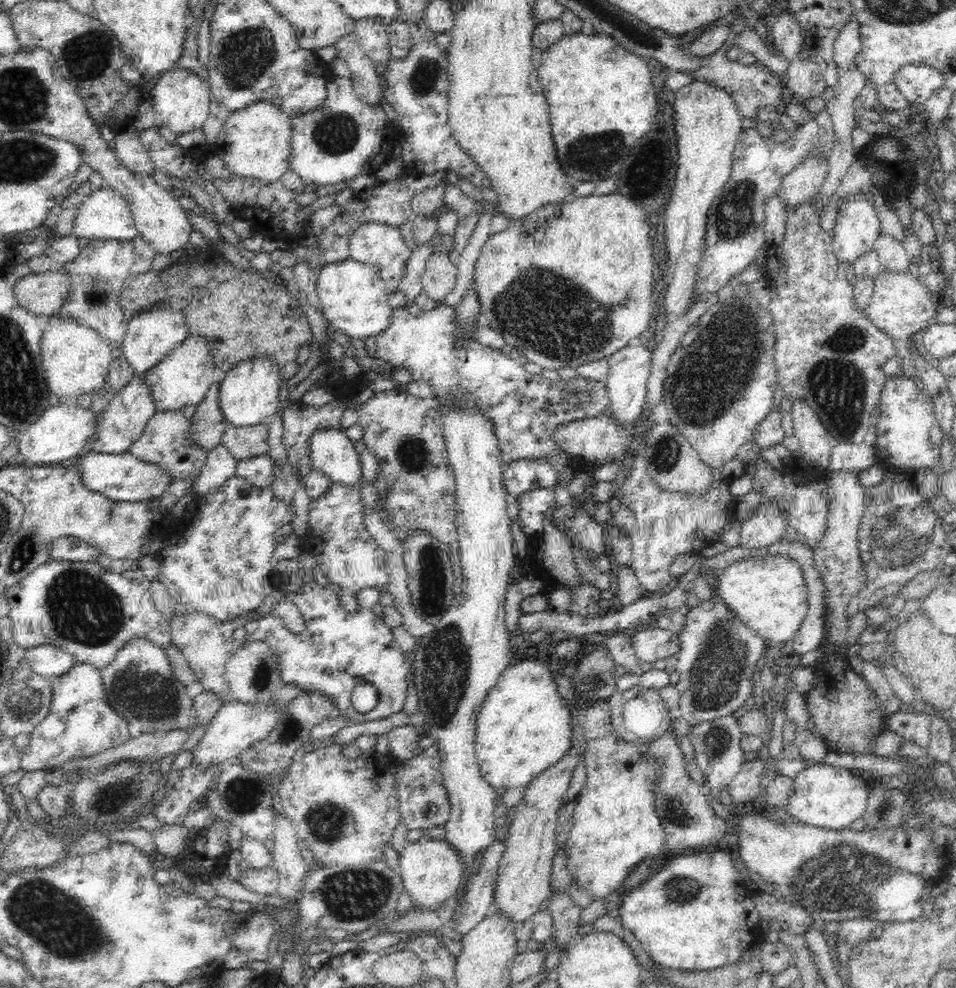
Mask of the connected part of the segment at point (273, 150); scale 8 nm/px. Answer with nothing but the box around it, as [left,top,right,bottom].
[216,102,291,182]

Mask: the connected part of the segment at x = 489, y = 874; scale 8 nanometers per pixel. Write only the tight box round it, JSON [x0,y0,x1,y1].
[451,841,506,934]

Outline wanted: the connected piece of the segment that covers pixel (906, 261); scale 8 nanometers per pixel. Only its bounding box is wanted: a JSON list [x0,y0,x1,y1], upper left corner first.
[874,233,914,274]

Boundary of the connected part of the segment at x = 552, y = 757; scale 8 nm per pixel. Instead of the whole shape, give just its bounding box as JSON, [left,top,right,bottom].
[475,655,574,791]

